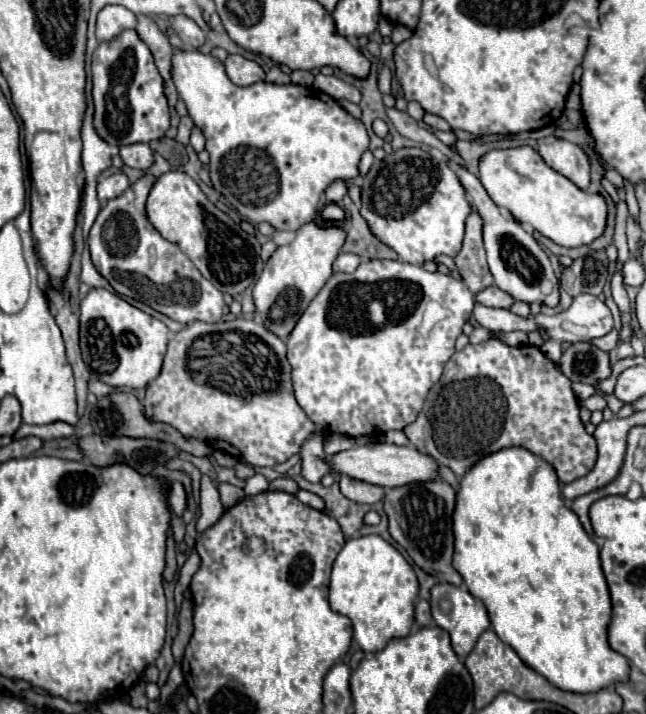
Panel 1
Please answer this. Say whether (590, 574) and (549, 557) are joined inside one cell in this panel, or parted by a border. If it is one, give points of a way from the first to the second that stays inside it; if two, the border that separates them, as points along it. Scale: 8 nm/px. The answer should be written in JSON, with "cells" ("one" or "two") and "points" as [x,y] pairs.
{"cells":"one","points":[[567,549]]}

